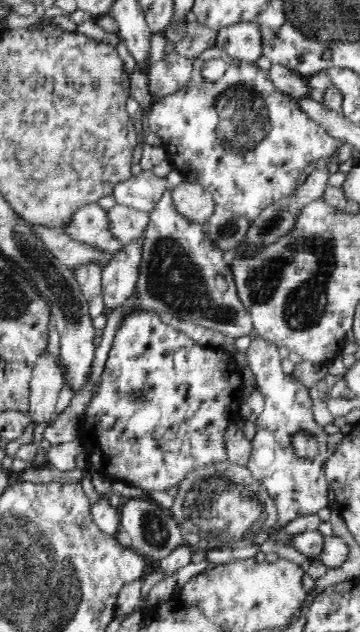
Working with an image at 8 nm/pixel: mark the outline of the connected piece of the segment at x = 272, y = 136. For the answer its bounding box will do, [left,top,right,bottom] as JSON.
[149,22,344,220]

